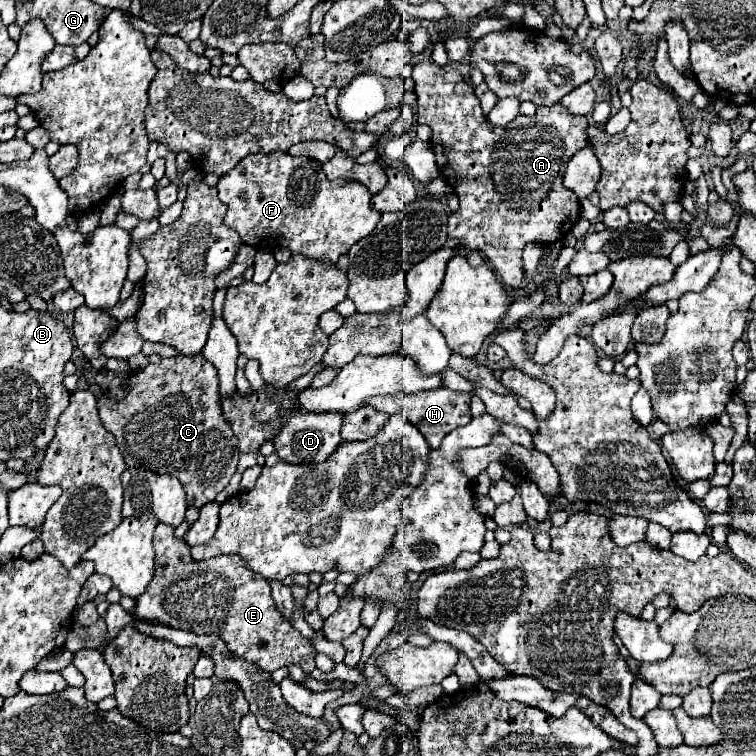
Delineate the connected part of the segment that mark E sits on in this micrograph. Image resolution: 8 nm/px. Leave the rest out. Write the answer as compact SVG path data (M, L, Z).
M158 524L156 526L156 532L154 532L154 548L156 548L156 574L152 578L152 582L148 584L148 590L136 598L136 608L134 608L134 616L138 620L148 620L148 622L154 622L154 624L164 624L164 626L170 626L170 628L176 628L176 630L190 630L190 632L196 632L196 634L214 634L218 632L220 638L228 644L228 648L232 648L232 652L236 652L236 656L244 658L244 660L250 660L250 662L256 662L262 670L272 673L276 669L286 666L287 664L298 664L306 674L310 674L316 666L314 666L314 658L316 658L316 648L310 644L308 638L304 638L288 620L284 620L284 616L280 616L280 612L276 612L276 604L272 604L272 594L270 594L270 588L268 588L268 580L266 578L260 578L256 576L246 564L244 560L240 560L240 556L214 556L212 560L202 560L202 562L194 562L192 556L190 556L190 548L184 540L176 540L174 536L174 528L168 526L168 524Z

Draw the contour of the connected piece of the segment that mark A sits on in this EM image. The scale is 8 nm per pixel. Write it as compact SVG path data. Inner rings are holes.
M424 58L414 66L412 78L416 82L414 92L418 96L418 124L432 128L436 162L442 168L442 176L450 180L448 184L460 198L460 208L448 220L448 238L458 238L464 248L484 254L506 286L520 288L524 278L522 248L528 242L552 244L562 240L580 218L580 200L564 188L562 176L568 160L588 144L584 132L588 120L584 116L570 114L562 104L554 104L550 108L540 106L534 116L518 116L512 124L498 128L482 116L474 88L464 82L456 70L446 68L444 72L430 58Z

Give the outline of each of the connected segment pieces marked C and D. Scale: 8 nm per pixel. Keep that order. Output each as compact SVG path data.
M200 354L178 356L160 360L158 364L148 364L144 370L134 372L128 382L130 392L124 400L108 400L100 406L100 420L106 430L116 436L126 466L140 466L154 470L156 474L176 476L186 490L188 506L202 508L212 502L216 494L226 488L238 466L238 440L220 410L216 368L212 368L212 364L208 364Z
M280 412L280 416L286 420L282 432L274 438L276 454L284 462L292 464L318 464L324 462L336 446L342 442L340 428L342 428L342 416L340 414L310 414L310 412Z

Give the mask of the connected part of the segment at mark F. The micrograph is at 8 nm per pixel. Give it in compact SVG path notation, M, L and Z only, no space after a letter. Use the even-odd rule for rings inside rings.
M288 152L250 154L224 174L216 188L228 206L224 224L236 230L244 244L258 250L282 246L292 254L338 262L380 220L380 214L370 208L372 194L366 186L352 180L328 180L320 162L294 158Z

